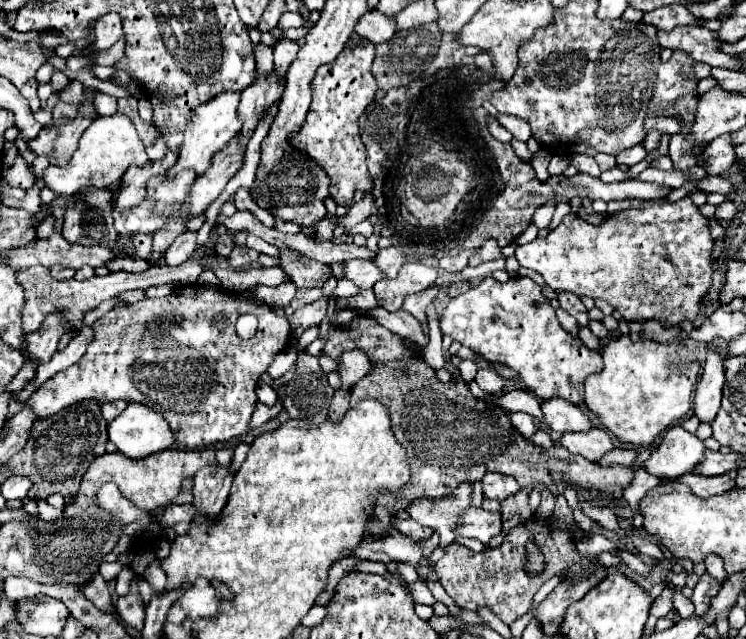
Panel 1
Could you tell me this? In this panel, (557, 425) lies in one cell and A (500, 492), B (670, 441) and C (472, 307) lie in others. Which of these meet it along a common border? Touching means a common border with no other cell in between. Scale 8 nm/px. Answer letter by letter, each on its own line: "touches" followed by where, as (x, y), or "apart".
A: apart
B: apart
C: touches (561, 398)

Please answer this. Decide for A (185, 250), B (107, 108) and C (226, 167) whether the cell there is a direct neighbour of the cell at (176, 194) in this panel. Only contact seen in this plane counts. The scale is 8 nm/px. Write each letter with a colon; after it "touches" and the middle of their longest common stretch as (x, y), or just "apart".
A: apart
B: apart
C: touches (190, 188)

